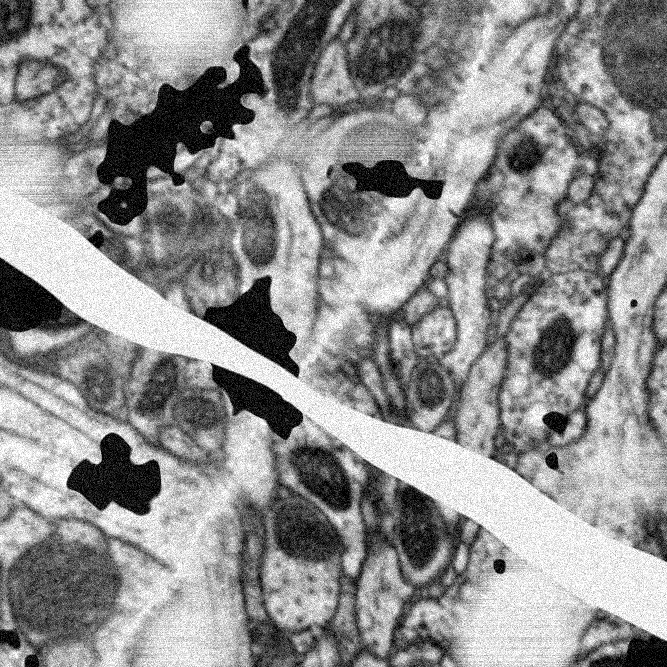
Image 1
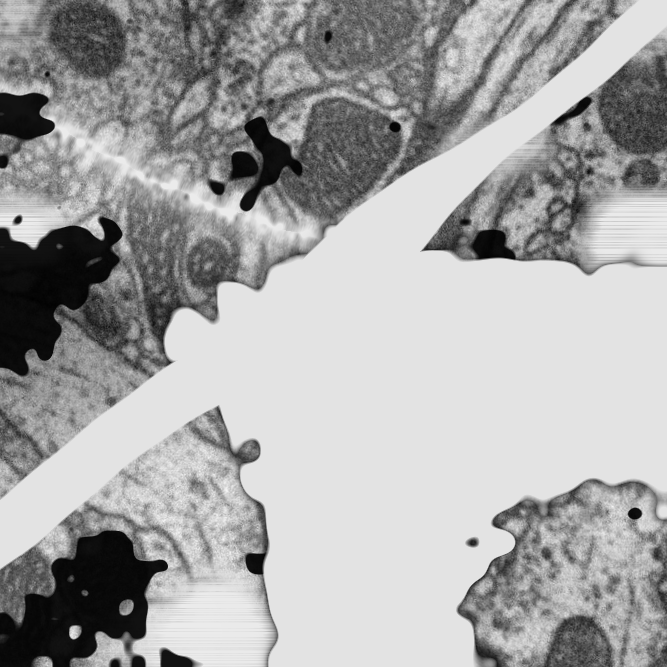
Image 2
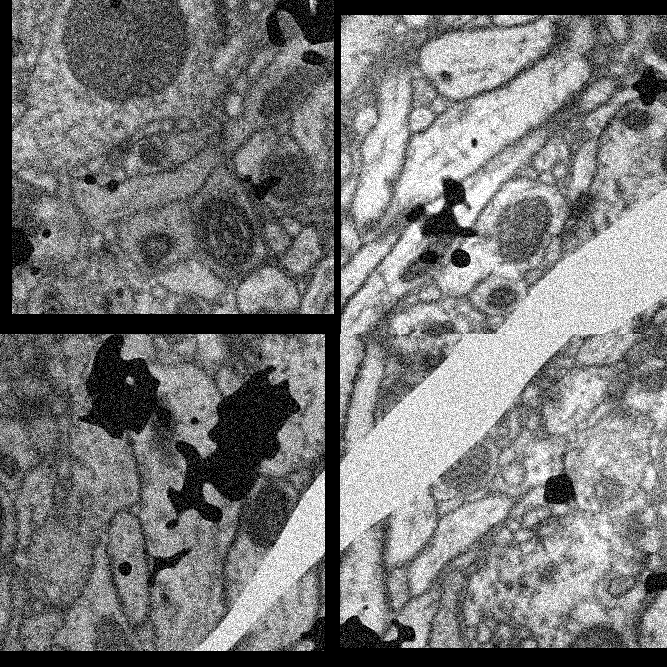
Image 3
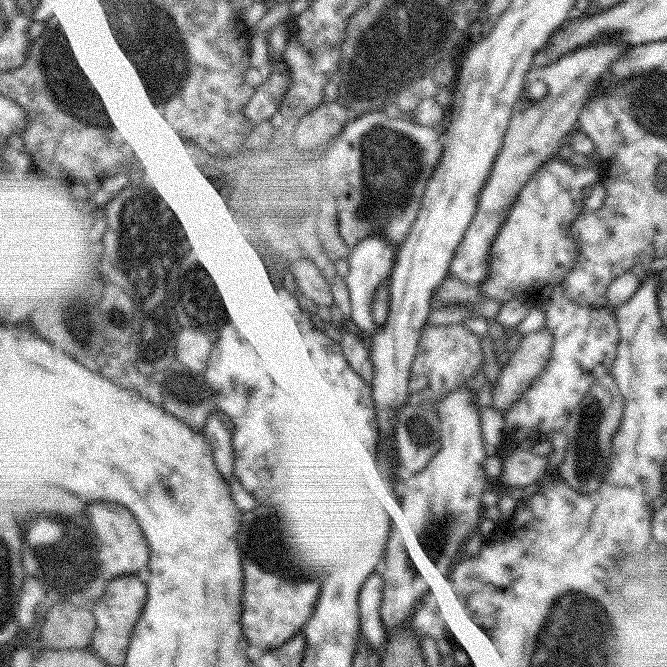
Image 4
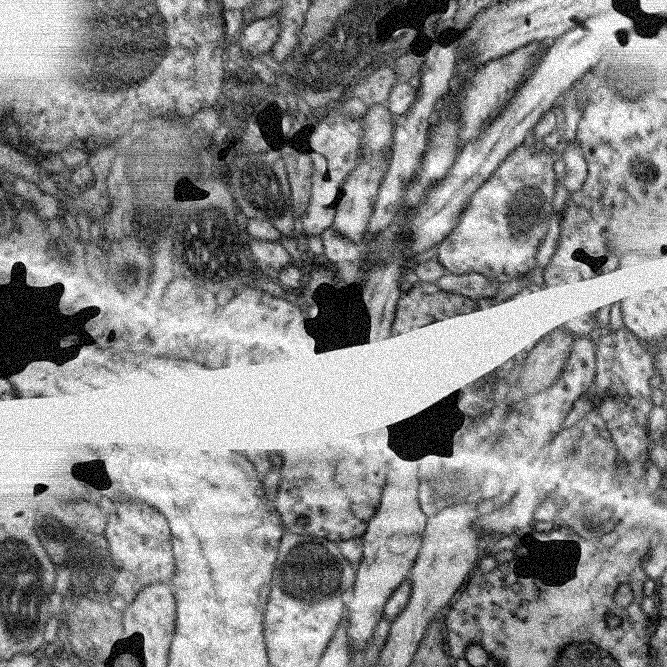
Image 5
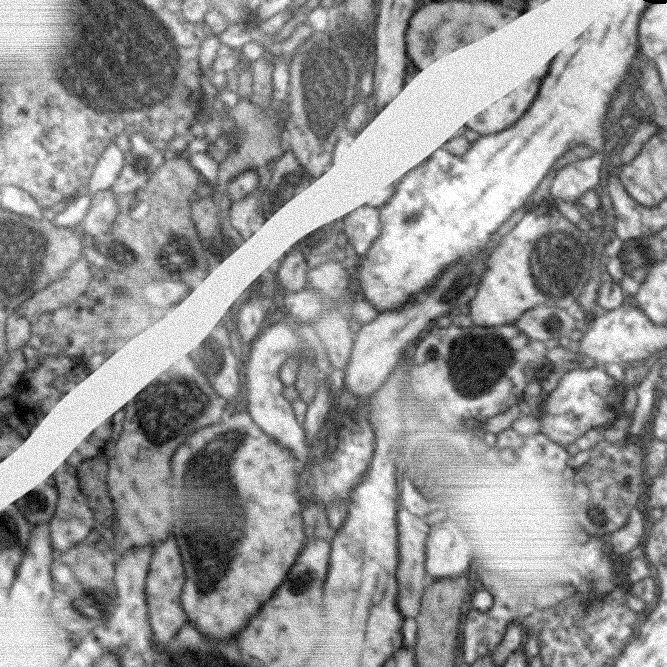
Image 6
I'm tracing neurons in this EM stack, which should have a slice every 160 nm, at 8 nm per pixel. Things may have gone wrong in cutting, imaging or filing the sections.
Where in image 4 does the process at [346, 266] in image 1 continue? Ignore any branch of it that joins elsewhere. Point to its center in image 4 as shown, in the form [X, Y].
[335, 248]

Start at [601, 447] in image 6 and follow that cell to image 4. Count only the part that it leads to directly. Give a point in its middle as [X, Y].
[591, 426]

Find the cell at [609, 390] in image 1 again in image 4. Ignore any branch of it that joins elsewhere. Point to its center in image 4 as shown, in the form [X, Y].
[569, 655]

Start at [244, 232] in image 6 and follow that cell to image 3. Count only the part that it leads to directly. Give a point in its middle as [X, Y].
[249, 164]

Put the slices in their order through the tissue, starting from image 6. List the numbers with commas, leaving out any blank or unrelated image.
6, 3, 5, 4, 2, 1

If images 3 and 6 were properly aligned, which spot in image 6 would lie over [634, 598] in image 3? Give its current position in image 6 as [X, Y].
[629, 621]

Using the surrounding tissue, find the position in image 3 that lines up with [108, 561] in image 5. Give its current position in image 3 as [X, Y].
[73, 506]

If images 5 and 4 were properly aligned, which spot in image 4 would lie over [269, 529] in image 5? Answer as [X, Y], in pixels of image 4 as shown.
[235, 501]

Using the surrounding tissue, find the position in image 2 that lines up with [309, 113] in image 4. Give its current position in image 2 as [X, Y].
[261, 90]

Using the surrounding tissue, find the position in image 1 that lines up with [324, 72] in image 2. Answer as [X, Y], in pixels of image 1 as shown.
[355, 94]

